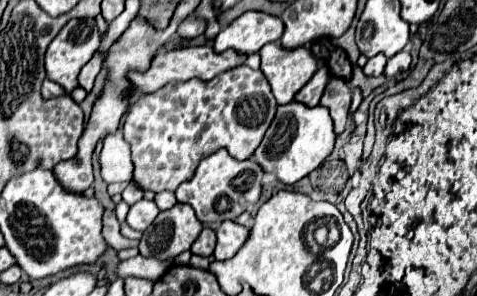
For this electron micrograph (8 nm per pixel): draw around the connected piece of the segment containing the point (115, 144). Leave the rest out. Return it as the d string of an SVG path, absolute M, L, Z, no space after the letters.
M121 129L103 139L99 161L101 161L101 177L105 183L131 181L133 177L131 149L129 149L129 143L123 139Z

